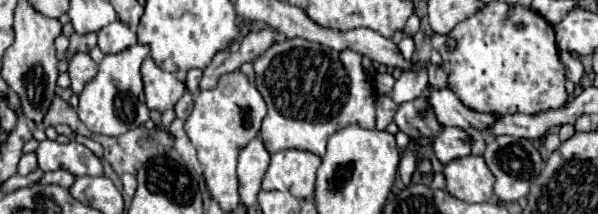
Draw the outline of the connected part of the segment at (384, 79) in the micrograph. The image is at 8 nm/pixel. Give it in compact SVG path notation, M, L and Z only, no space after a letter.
M376 73L374 83L376 83L376 93L378 95L390 95L392 87L394 87L394 77L390 73Z

